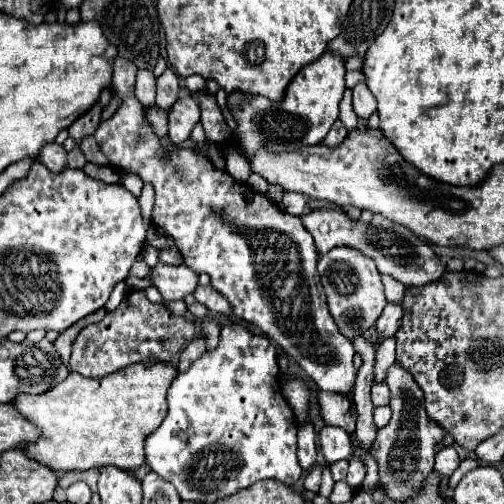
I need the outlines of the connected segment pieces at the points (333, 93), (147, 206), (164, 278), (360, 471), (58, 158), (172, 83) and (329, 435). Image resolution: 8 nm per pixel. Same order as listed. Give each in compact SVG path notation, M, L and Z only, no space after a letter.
M324 52L316 62L304 66L294 76L280 102L236 90L226 96L226 108L236 122L234 136L240 140L240 148L244 148L244 152L256 152L256 148L292 152L324 140L338 118L338 102L342 100L344 90L344 60L332 52Z
M144 184L142 194L138 198L140 202L140 210L142 210L142 218L146 224L152 224L152 206L154 206L154 188L150 184Z
M158 262L158 266L152 268L152 278L154 278L154 286L160 290L166 302L184 300L198 286L198 274L184 264L166 266Z
M350 458L350 470L348 470L346 482L348 482L352 488L360 488L362 482L364 482L364 476L366 476L364 464L362 464L358 458Z
M44 144L44 148L40 148L40 156L38 160L52 172L60 172L66 164L66 150L60 144Z
M166 68L156 82L156 106L170 110L178 99L179 89L179 78L170 68Z
M324 426L320 430L320 450L328 464L350 456L350 436L342 428Z

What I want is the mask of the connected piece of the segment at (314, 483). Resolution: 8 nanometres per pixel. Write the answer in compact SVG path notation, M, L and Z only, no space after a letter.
M314 466L312 470L308 470L308 474L304 478L304 488L316 494L318 488L320 488L320 474L322 474L322 470L318 466Z

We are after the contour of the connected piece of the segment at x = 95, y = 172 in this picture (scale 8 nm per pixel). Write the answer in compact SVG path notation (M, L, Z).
M84 164L84 168L82 168L88 176L92 176L92 178L96 178L96 180L102 180L102 182L112 182L112 184L116 184L116 182L120 182L120 172L118 170L114 170L112 166L98 166L98 164Z

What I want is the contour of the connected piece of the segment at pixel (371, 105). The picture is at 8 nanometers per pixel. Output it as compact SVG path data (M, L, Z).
M358 82L352 88L352 92L354 92L354 112L360 118L370 118L370 114L376 112L376 98L368 90L368 86L364 82Z

